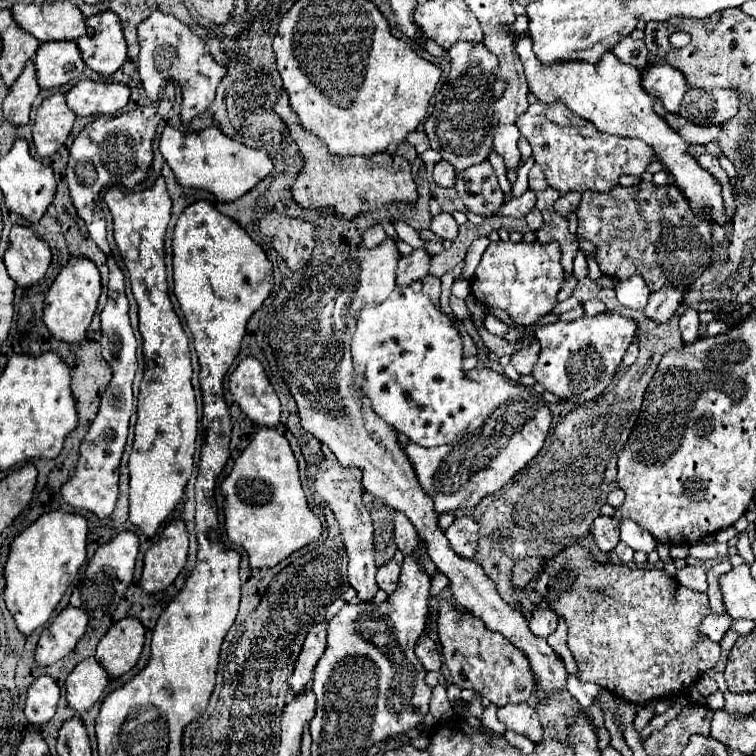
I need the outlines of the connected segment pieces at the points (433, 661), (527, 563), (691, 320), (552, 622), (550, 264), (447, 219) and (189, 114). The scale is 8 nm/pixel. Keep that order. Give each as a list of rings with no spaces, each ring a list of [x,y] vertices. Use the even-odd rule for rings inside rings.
[[[428,634],[418,638],[416,656],[424,664],[426,670],[440,670],[440,666],[442,666],[442,660],[440,660],[440,654],[436,650],[436,644],[434,644],[434,640]]]
[[[532,556],[532,558],[524,558],[520,562],[516,562],[516,566],[512,568],[512,580],[516,588],[524,588],[528,582],[536,580],[536,576],[540,574],[540,568],[544,564],[542,556]]]
[[[684,306],[684,312],[680,314],[680,332],[684,342],[694,342],[698,338],[698,312],[692,306]]]
[[[540,608],[540,610],[534,610],[532,612],[532,618],[530,618],[530,630],[536,634],[536,636],[550,636],[554,630],[556,630],[556,624],[558,624],[558,616],[552,608]]]
[[[492,242],[476,268],[472,294],[490,308],[506,310],[512,322],[530,326],[556,306],[556,296],[562,286],[560,246],[556,242]]]
[[[442,212],[442,214],[438,214],[438,216],[432,218],[430,230],[432,230],[436,236],[440,236],[442,240],[454,240],[456,234],[458,234],[458,224],[456,224],[456,220],[452,218],[452,214]]]
[[[156,10],[150,18],[140,22],[138,44],[140,44],[140,54],[138,54],[140,78],[152,102],[156,102],[156,90],[166,82],[166,76],[178,82],[182,92],[186,94],[182,102],[182,114],[180,114],[182,124],[190,124],[194,116],[202,114],[214,102],[214,92],[218,88],[218,82],[224,78],[226,68],[214,62],[214,58],[206,52],[204,40],[196,36],[184,22],[180,22],[172,14],[164,14]]]

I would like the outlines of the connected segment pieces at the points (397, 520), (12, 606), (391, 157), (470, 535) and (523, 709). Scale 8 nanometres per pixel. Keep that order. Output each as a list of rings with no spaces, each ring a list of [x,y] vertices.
[[[396,510],[396,514],[394,514],[394,542],[402,550],[404,556],[424,550],[422,542],[418,540],[418,534],[416,534],[414,526],[406,518],[406,514],[400,512],[400,510]]]
[[[54,510],[42,514],[12,540],[8,562],[4,566],[4,600],[18,630],[24,636],[46,624],[52,616],[78,568],[86,560],[86,538],[88,528],[84,516]]]
[[[280,92],[278,102],[274,104],[274,112],[288,126],[290,136],[298,144],[304,156],[304,168],[300,170],[296,182],[292,184],[292,198],[304,208],[328,208],[334,206],[338,216],[356,216],[360,212],[372,212],[386,202],[414,202],[416,200],[416,184],[412,180],[412,168],[404,156],[396,154],[374,154],[374,156],[330,156],[326,146],[314,138],[314,134],[306,132],[298,120],[298,116],[288,106],[286,92]]]
[[[458,516],[452,526],[446,530],[446,538],[456,554],[464,558],[472,558],[478,548],[480,526],[470,516]]]
[[[526,702],[508,704],[508,706],[498,708],[498,720],[506,726],[506,730],[522,734],[530,738],[532,742],[542,740],[542,726],[540,726],[538,714]]]

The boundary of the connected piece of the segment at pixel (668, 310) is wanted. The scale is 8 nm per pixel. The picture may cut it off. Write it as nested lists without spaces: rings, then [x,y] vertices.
[[[662,288],[658,292],[652,292],[644,308],[644,316],[654,324],[662,324],[674,316],[682,298],[684,298],[684,292],[680,288]]]

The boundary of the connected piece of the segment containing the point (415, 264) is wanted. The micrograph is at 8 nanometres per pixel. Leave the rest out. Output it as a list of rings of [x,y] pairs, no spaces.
[[[426,248],[412,250],[412,254],[402,256],[398,270],[396,270],[396,282],[398,284],[410,284],[412,280],[420,280],[432,264],[432,254]]]

